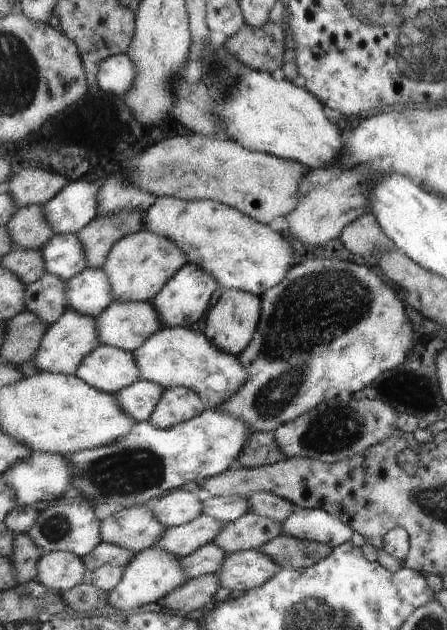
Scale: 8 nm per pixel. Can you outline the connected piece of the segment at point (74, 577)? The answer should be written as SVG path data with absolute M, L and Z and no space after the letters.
M46 552L40 559L38 580L52 590L65 593L89 581L90 575L84 558L74 552Z

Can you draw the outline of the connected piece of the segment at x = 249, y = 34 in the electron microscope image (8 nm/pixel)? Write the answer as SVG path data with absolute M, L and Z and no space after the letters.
M269 21L264 28L245 24L236 35L226 37L222 44L250 70L270 74L282 66L286 34L276 22Z

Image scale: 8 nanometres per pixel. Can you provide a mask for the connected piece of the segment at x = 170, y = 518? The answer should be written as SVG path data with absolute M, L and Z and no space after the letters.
M188 490L166 494L151 504L151 508L156 518L168 527L184 526L204 515L204 501Z

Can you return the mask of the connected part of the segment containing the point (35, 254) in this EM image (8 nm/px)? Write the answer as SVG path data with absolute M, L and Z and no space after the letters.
M15 248L2 262L8 270L12 270L21 282L31 285L37 280L44 278L48 273L48 266L44 260L42 250L28 250Z

